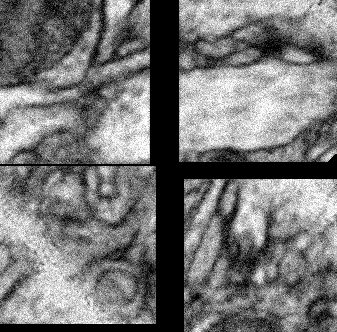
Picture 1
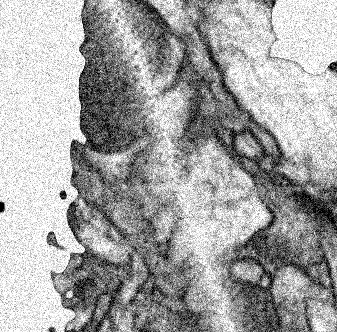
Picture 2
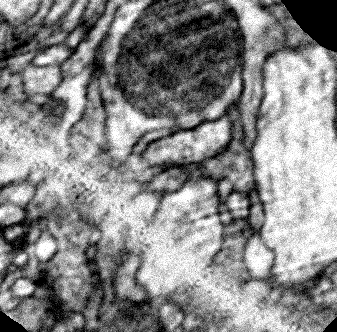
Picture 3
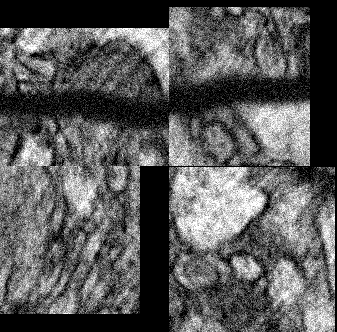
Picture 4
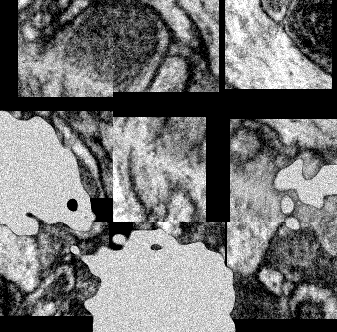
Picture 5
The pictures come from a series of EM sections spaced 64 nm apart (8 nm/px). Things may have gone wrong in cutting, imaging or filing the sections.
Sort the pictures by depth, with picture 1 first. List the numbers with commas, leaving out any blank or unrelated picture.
1, 4, 2, 3, 5

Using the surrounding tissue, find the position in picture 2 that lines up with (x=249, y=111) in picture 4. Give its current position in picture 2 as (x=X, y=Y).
(x=272, y=126)

